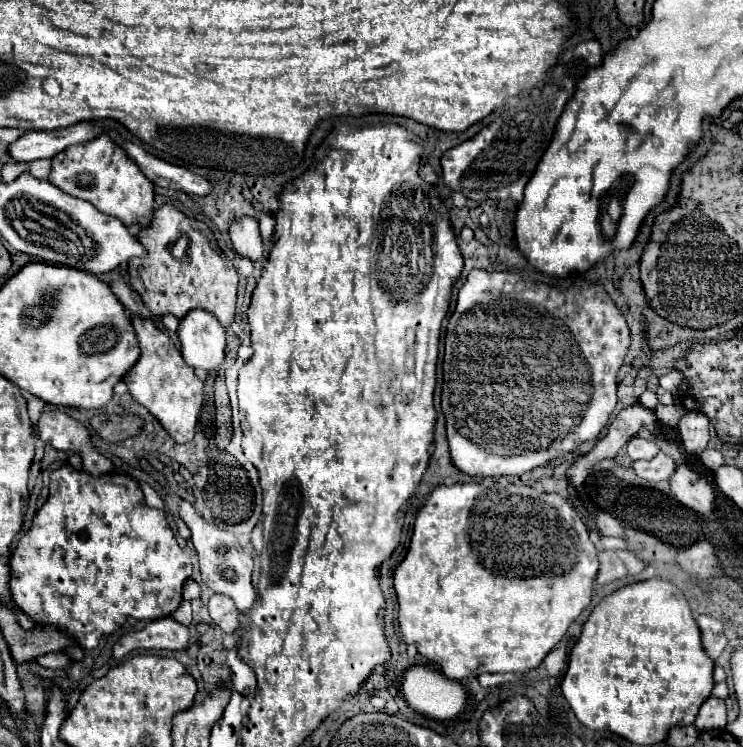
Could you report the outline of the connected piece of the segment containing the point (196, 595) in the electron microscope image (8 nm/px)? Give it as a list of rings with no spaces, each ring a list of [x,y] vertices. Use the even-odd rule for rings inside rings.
[[[188,579],[188,581],[186,581],[186,585],[184,585],[184,599],[192,603],[192,601],[198,601],[198,599],[200,599],[200,595],[202,595],[200,585],[198,585],[194,579]]]

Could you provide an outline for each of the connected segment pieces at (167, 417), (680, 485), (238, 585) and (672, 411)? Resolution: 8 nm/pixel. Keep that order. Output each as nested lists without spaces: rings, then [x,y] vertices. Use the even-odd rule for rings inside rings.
[[[132,317],[132,323],[142,353],[138,363],[128,371],[128,391],[162,423],[176,443],[188,443],[194,437],[196,419],[204,401],[204,385],[194,375],[194,369],[184,363],[180,351],[164,331],[160,331],[152,321],[142,321],[138,317]]]
[[[678,465],[668,479],[674,499],[694,513],[710,513],[714,507],[712,485],[696,475],[688,465]]]
[[[188,501],[180,503],[180,517],[182,517],[182,521],[188,525],[188,529],[192,533],[190,541],[194,543],[194,549],[196,549],[198,559],[200,559],[202,581],[214,593],[228,595],[236,603],[240,613],[248,613],[250,607],[256,601],[256,591],[252,589],[252,581],[250,581],[250,575],[252,575],[252,557],[246,555],[246,551],[238,543],[238,539],[230,531],[220,529],[218,525],[208,523],[204,517],[200,517],[196,513],[196,509],[192,507],[192,503],[188,503]]]
[[[659,401],[656,406],[656,416],[658,421],[673,427],[678,426],[678,423],[680,423],[680,417],[686,412],[688,412],[688,410],[681,404],[667,406]]]

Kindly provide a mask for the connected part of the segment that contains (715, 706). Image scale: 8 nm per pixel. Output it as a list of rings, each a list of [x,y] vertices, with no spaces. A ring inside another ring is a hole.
[[[710,697],[702,707],[700,713],[694,721],[694,727],[698,731],[708,731],[708,729],[724,729],[726,727],[726,703],[718,697]]]

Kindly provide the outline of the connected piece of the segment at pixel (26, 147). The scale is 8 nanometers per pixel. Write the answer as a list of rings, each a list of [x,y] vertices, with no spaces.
[[[76,123],[66,129],[54,131],[26,131],[14,143],[8,145],[8,153],[14,161],[32,163],[36,159],[52,159],[56,153],[64,151],[70,145],[86,143],[94,137],[94,123]]]

